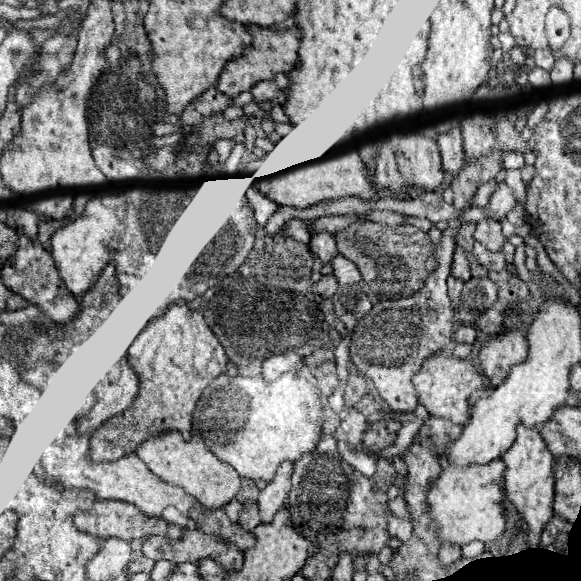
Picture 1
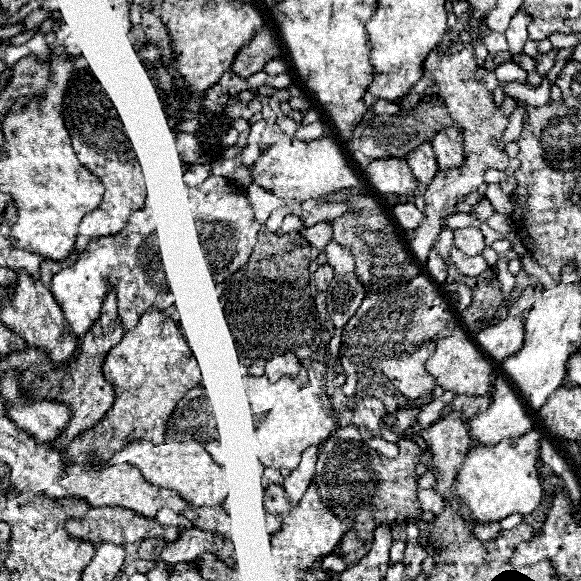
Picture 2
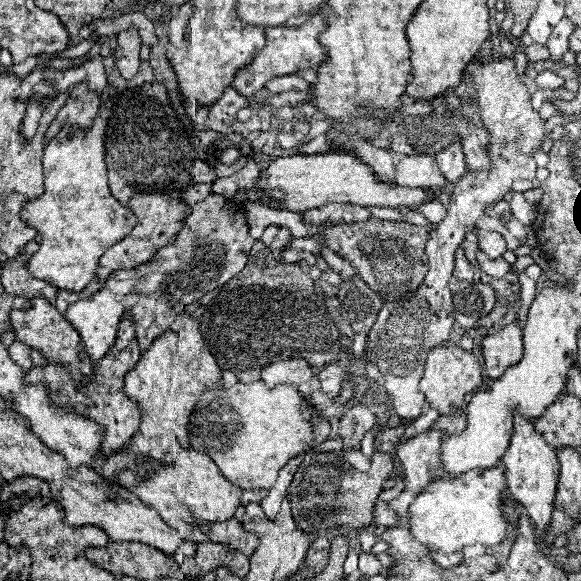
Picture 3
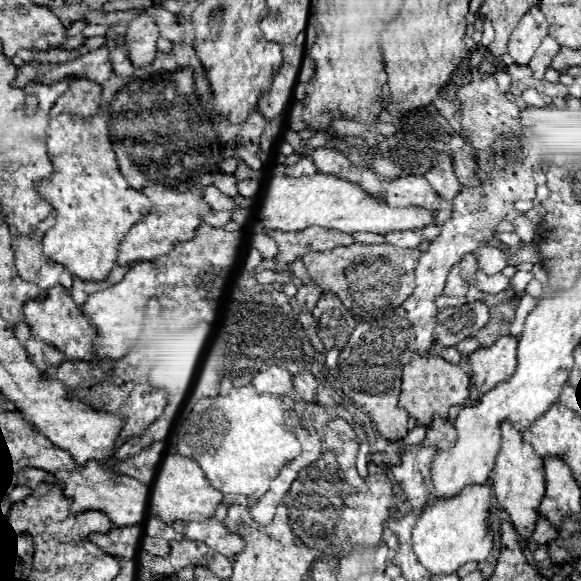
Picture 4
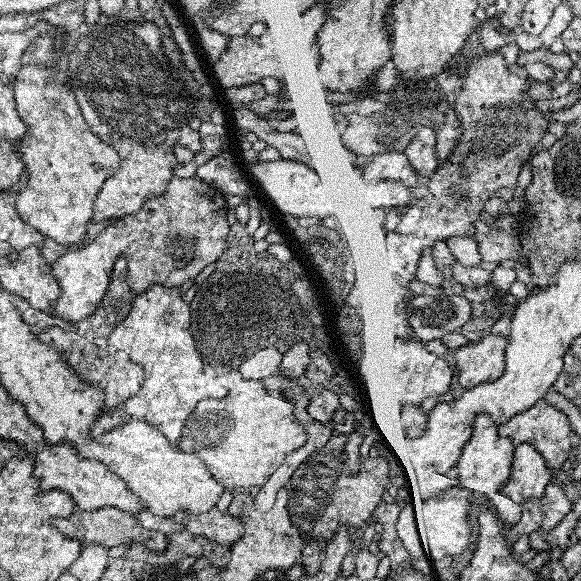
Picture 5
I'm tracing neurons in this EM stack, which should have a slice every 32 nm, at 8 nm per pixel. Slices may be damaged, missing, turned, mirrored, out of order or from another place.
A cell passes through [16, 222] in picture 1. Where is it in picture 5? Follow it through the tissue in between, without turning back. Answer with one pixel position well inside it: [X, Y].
[1, 207]

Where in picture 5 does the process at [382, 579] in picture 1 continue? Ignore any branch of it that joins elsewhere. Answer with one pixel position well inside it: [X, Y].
[367, 563]

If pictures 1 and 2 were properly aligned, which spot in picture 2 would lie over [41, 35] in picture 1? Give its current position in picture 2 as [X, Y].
[13, 53]

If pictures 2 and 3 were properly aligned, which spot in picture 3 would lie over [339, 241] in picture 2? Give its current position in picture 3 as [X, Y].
[338, 252]

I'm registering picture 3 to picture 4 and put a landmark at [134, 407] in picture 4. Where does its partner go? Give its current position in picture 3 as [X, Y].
[115, 413]

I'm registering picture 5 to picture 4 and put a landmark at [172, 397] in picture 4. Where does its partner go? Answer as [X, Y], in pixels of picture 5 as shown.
[146, 381]

